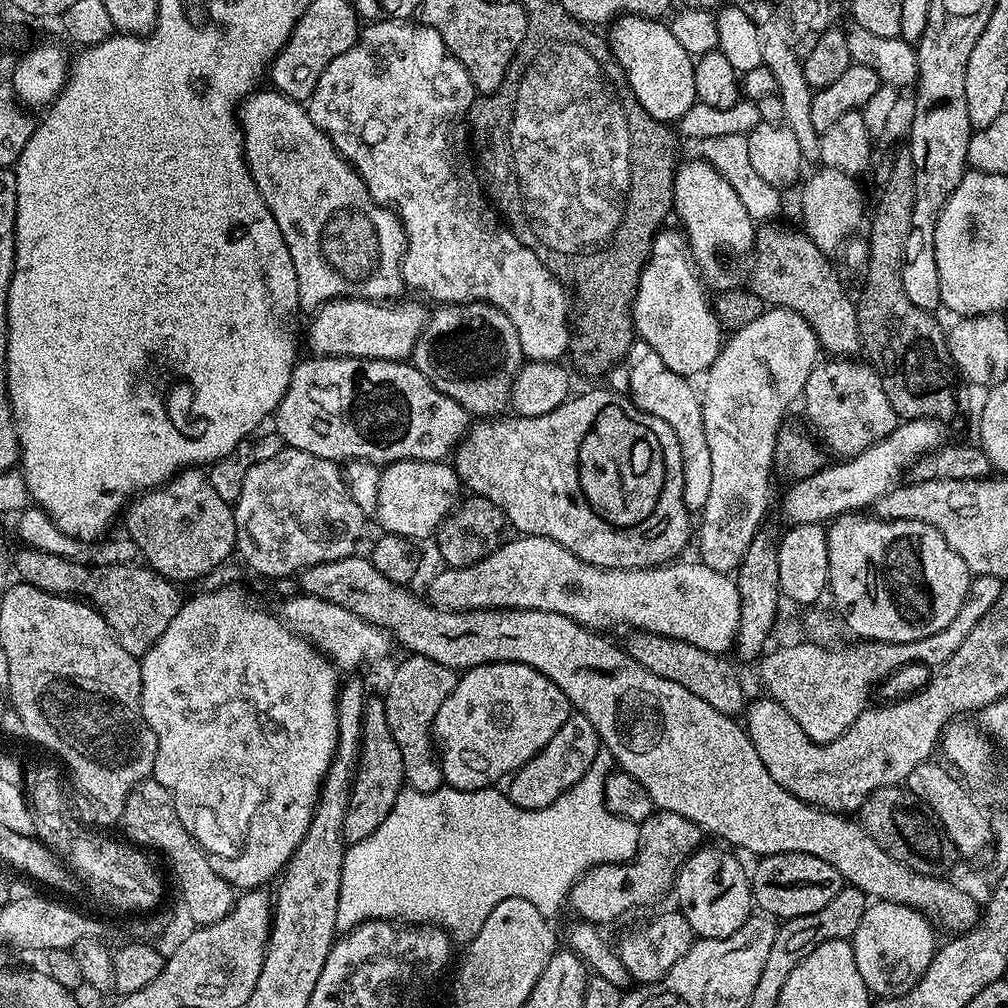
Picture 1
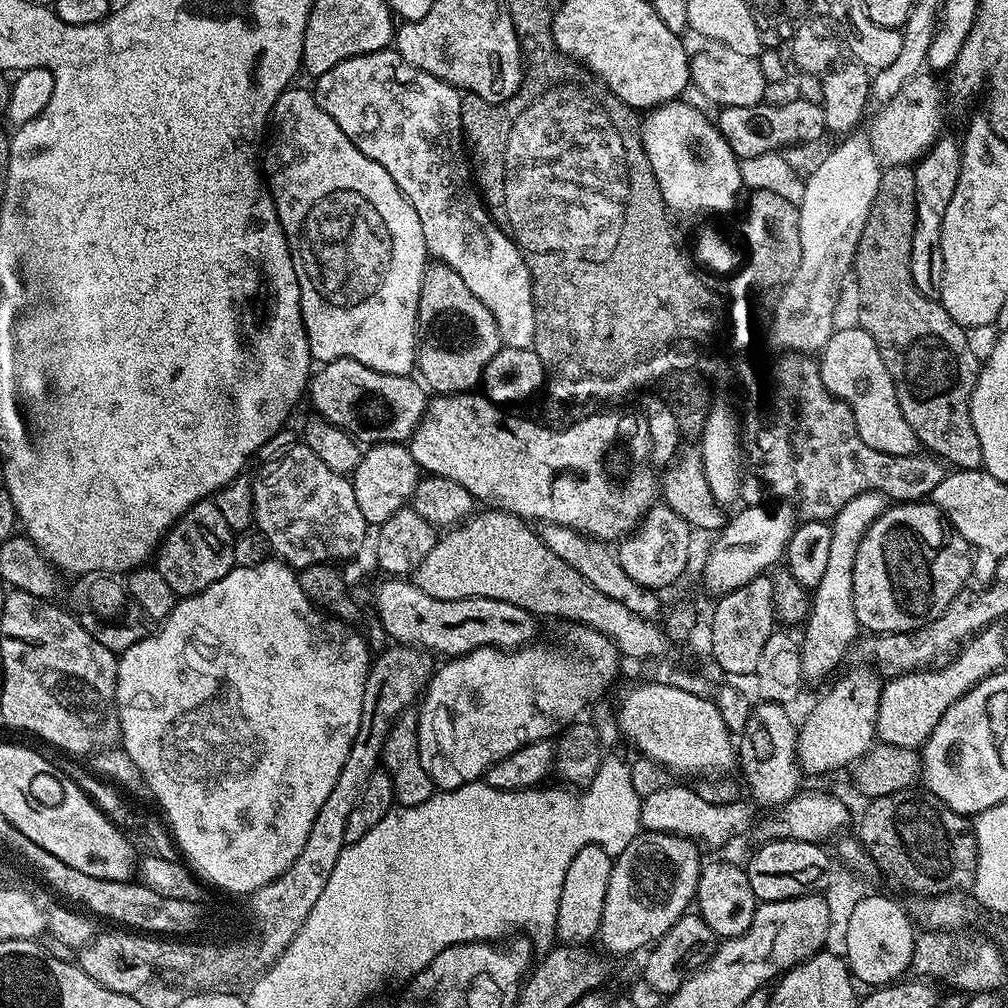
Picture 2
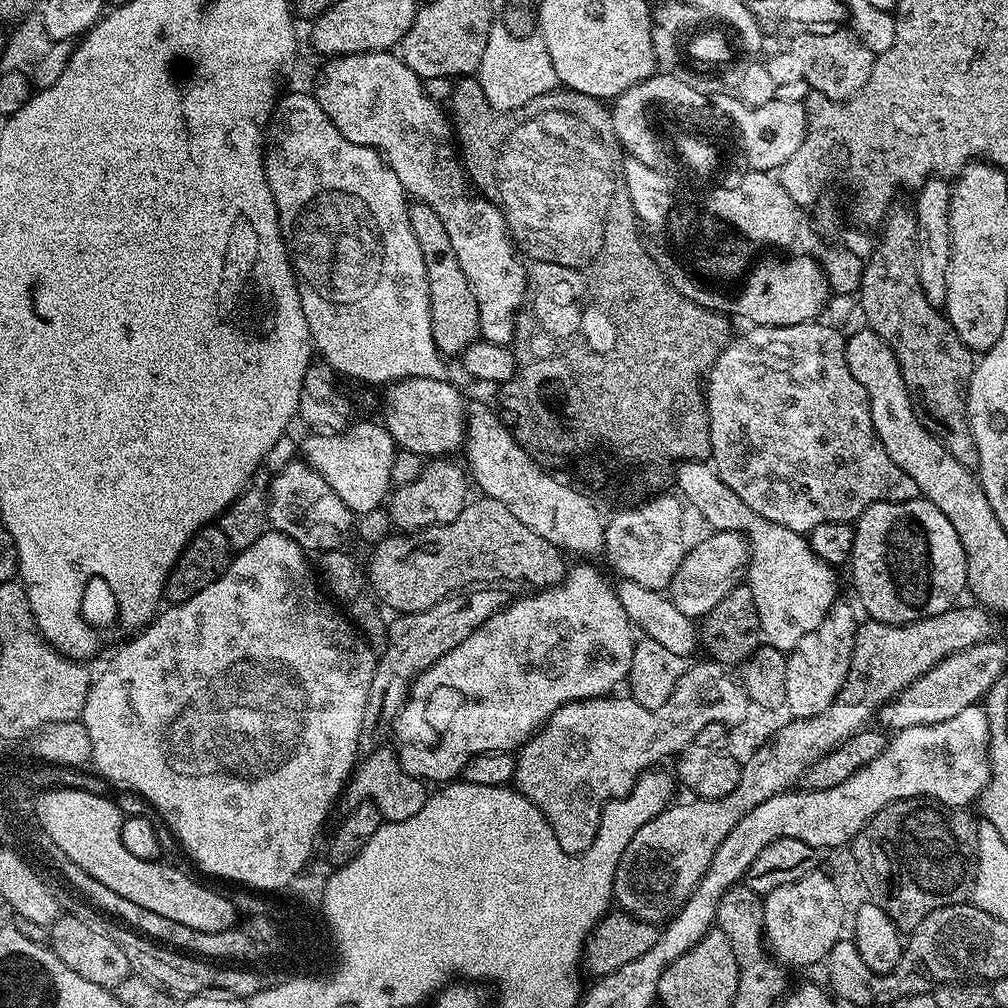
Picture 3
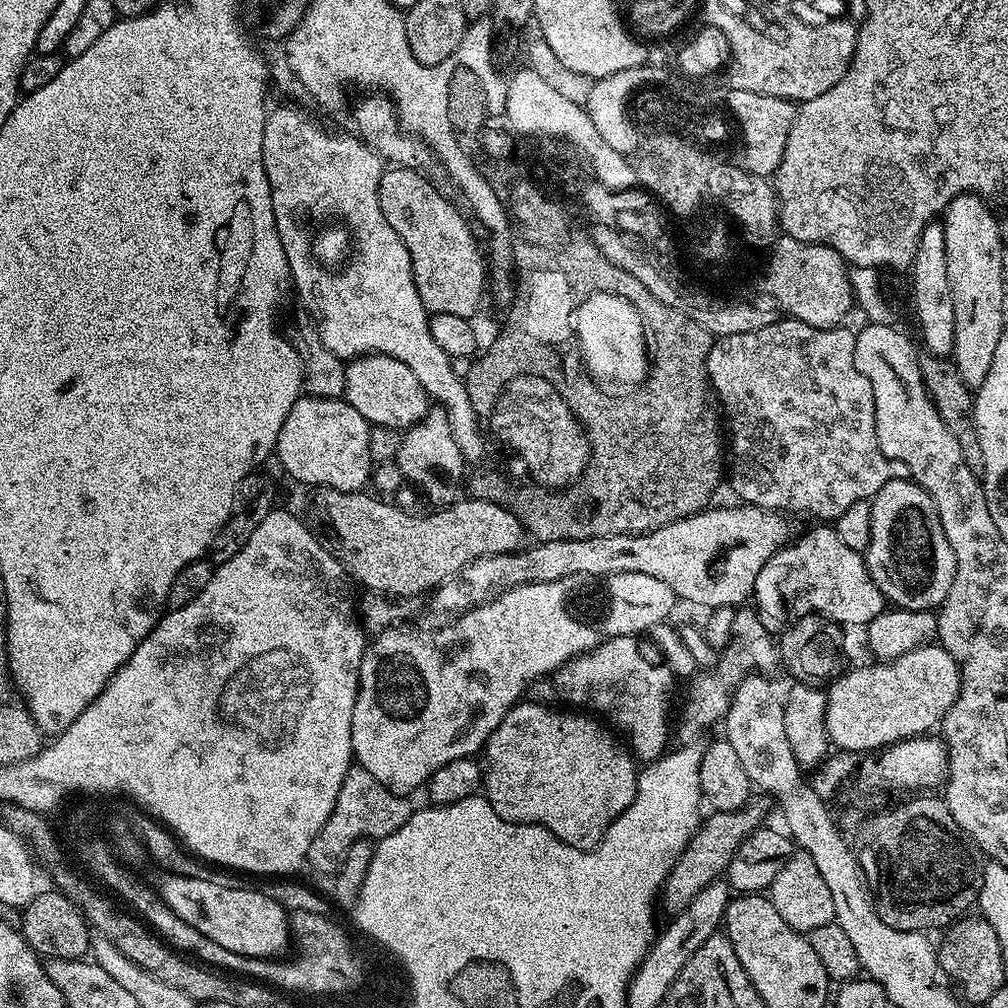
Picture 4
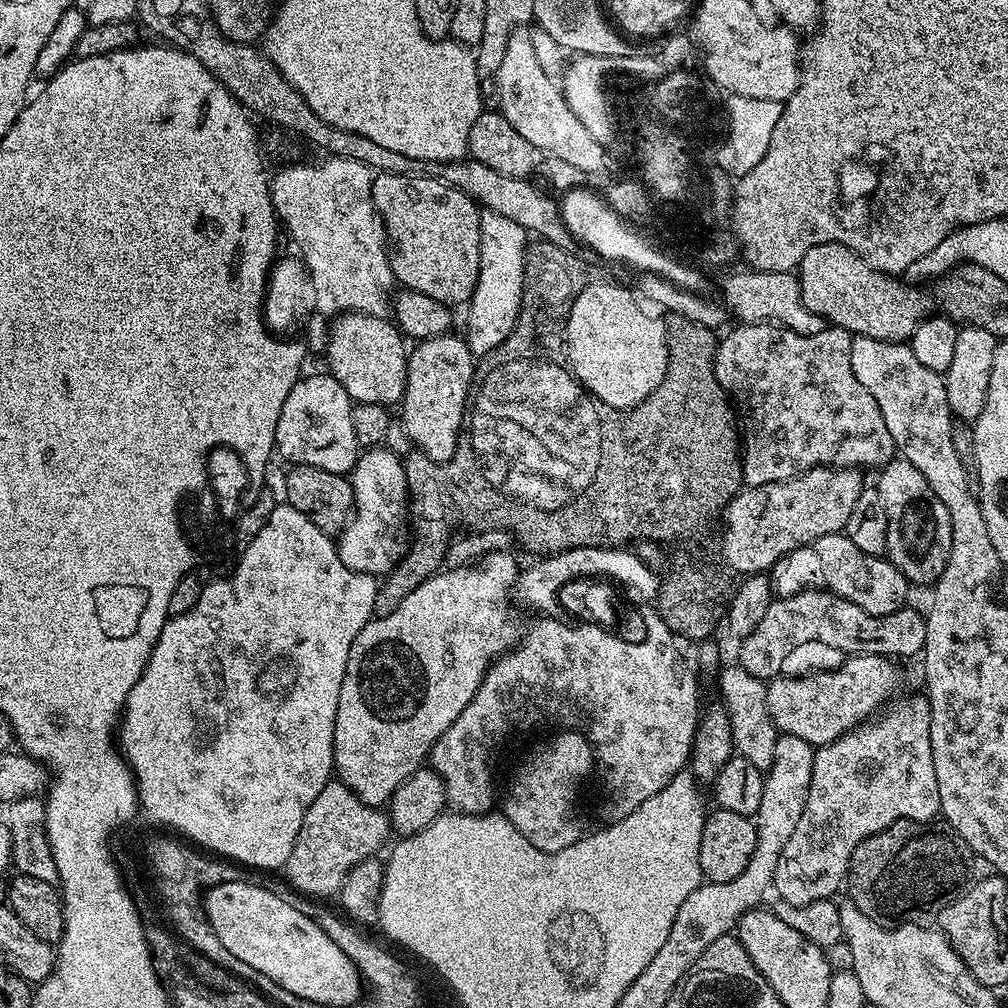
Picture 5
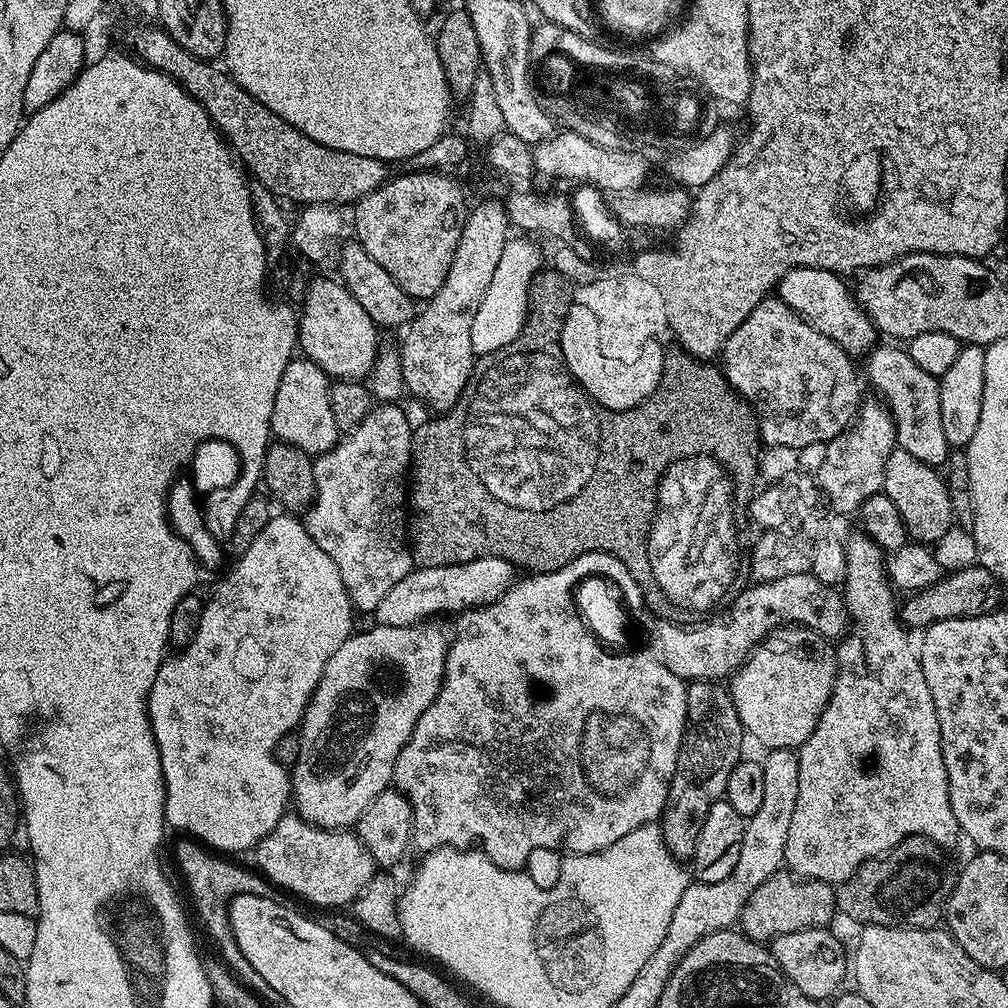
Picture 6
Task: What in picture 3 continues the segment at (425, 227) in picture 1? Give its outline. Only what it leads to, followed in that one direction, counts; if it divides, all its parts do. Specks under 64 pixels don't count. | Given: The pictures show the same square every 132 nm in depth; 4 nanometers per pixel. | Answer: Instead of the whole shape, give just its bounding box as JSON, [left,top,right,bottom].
[314,51,526,345]

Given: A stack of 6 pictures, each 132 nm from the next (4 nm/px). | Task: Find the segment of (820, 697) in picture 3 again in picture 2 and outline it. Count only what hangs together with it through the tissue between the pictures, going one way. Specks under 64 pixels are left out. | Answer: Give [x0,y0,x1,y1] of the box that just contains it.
[800,492,889,680]

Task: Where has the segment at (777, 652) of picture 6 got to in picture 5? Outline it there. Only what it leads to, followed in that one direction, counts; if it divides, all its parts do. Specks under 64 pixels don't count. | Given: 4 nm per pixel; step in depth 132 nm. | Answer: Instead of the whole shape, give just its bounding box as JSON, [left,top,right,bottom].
[767,654,896,746]

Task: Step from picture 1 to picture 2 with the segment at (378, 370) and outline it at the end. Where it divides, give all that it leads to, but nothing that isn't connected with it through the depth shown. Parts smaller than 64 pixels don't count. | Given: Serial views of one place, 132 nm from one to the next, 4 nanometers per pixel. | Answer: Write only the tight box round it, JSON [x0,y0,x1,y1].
[306,360,430,446]

